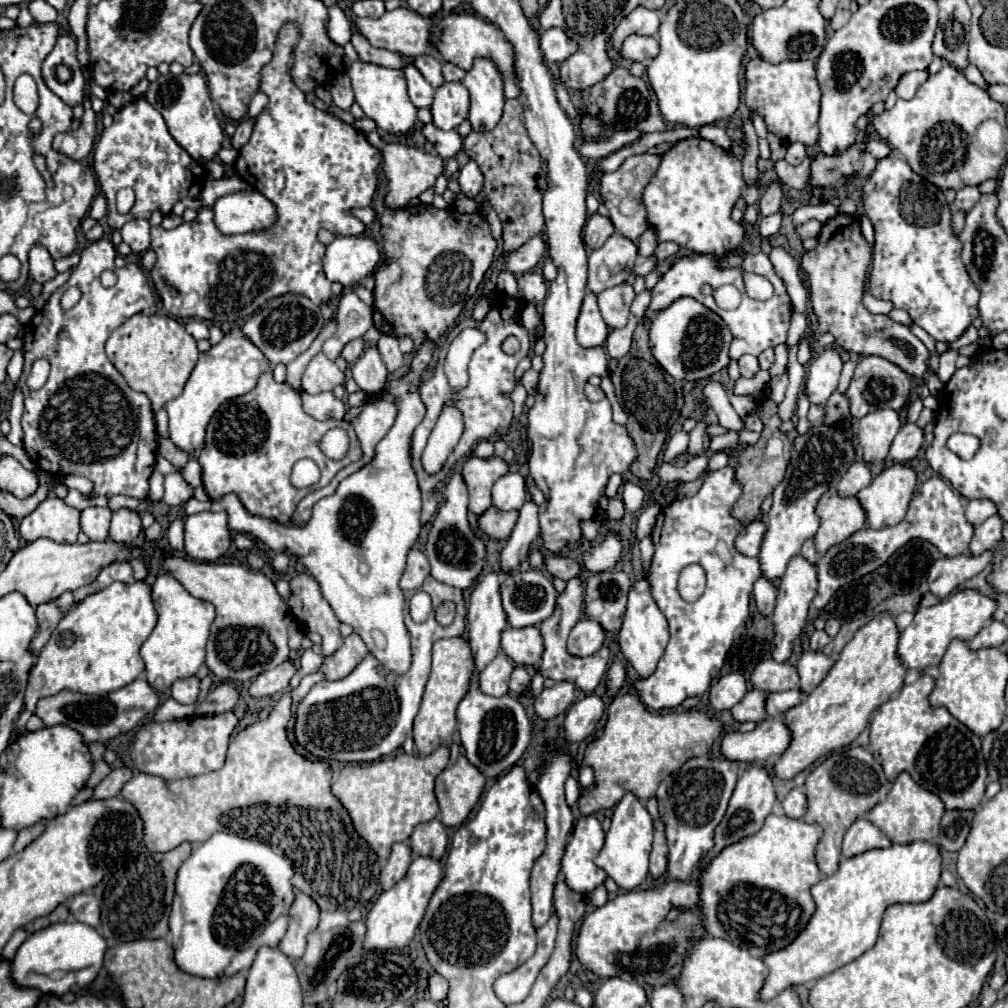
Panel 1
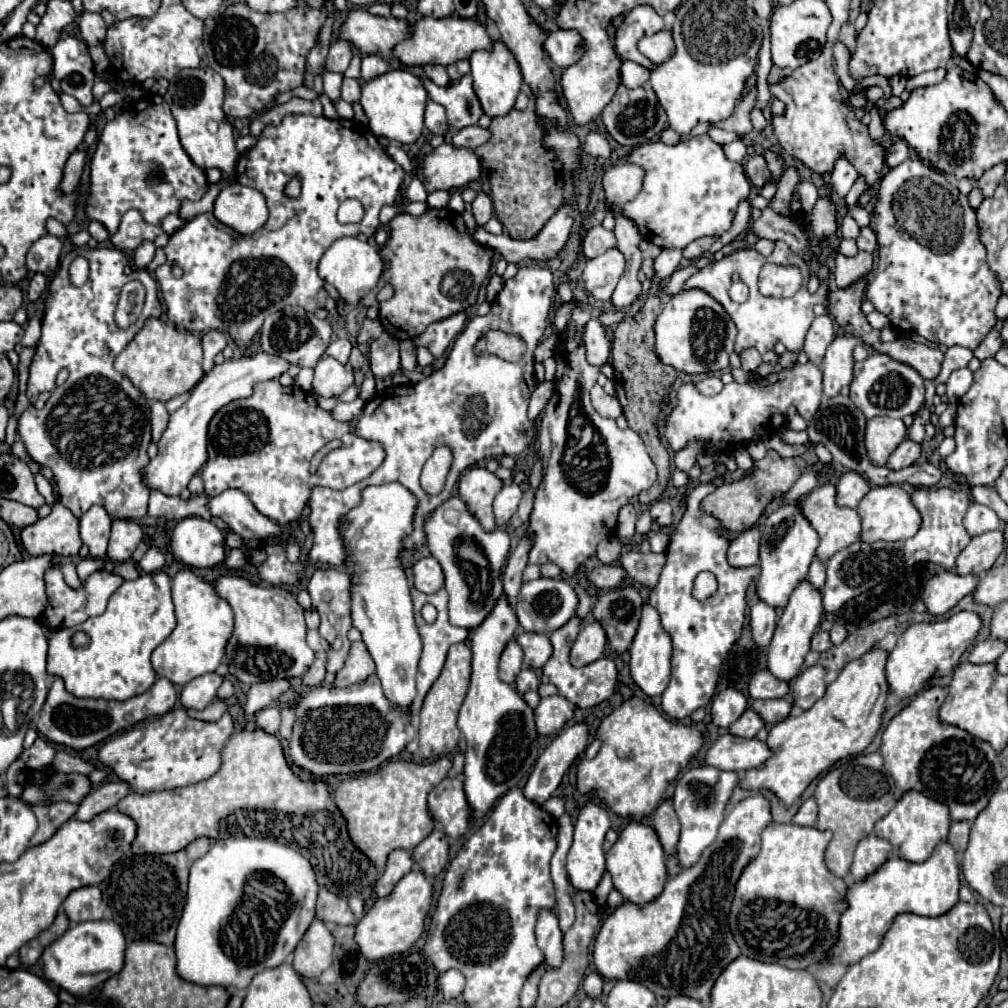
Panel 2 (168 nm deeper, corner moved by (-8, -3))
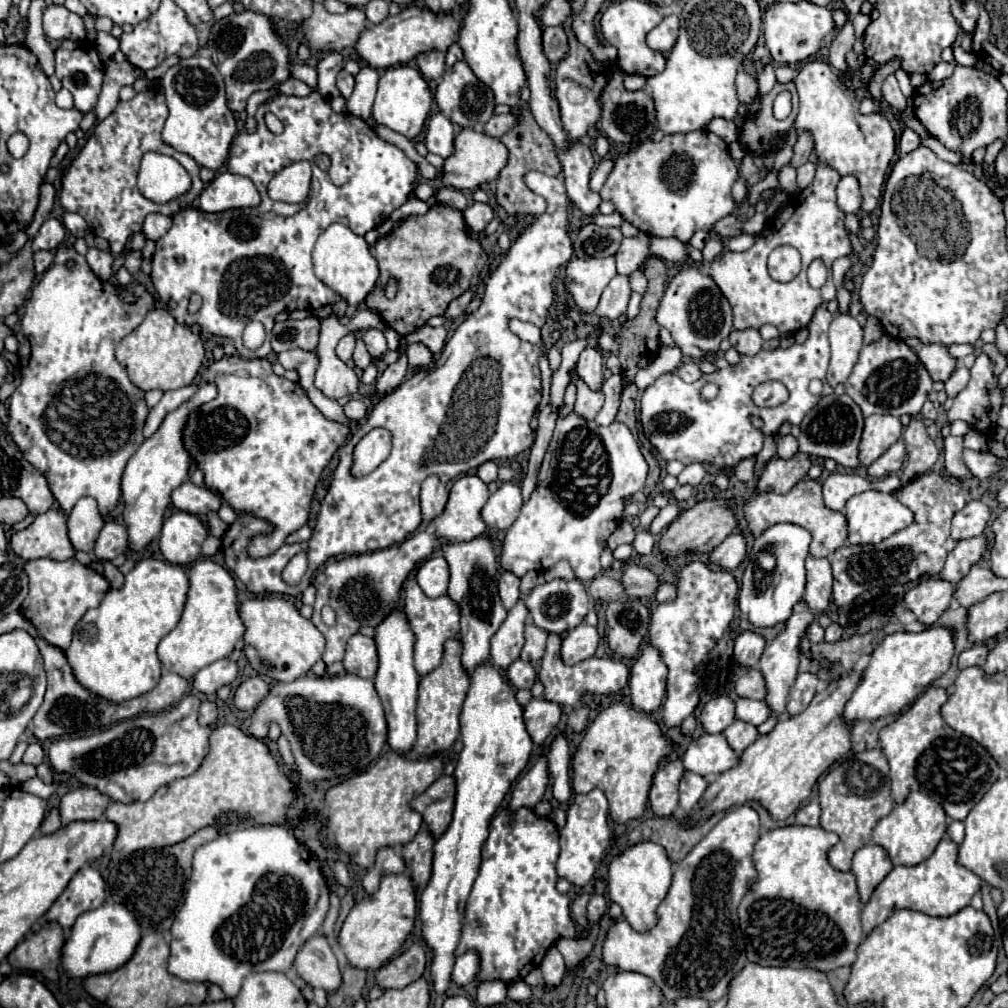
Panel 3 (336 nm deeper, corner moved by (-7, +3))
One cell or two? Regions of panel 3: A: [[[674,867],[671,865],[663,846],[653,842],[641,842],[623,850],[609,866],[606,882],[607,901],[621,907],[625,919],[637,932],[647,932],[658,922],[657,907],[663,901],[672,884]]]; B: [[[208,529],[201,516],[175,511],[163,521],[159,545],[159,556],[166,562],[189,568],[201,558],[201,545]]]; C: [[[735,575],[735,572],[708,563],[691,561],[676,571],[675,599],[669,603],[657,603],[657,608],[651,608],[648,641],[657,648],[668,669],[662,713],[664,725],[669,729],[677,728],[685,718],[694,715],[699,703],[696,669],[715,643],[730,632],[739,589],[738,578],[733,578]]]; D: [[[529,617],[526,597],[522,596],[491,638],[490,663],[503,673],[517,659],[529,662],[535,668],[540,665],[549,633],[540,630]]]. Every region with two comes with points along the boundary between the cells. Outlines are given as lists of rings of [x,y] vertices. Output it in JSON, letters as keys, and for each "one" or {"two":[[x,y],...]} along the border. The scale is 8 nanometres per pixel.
{"A":"one","B":"one","C":"one","D":{"two":[[528,620],[523,626],[524,641],[519,653],[520,658]]}}

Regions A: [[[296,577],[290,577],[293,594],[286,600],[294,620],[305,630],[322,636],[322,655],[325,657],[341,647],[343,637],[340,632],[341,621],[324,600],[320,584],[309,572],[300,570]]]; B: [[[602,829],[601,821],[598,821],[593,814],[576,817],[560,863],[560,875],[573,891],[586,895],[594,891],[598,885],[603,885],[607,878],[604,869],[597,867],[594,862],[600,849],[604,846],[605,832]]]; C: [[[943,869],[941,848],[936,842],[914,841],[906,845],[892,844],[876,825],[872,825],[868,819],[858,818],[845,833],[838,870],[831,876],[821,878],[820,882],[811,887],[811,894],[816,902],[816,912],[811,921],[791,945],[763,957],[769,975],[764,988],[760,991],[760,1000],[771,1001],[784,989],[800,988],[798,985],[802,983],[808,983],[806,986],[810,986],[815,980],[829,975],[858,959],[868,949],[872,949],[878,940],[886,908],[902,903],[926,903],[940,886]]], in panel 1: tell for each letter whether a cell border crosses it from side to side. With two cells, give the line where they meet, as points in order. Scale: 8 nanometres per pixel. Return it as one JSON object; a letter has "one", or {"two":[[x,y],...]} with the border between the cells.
{"A":"one","B":"one","C":{"two":[[892,844],[886,847],[871,848],[859,854],[841,858]]}}

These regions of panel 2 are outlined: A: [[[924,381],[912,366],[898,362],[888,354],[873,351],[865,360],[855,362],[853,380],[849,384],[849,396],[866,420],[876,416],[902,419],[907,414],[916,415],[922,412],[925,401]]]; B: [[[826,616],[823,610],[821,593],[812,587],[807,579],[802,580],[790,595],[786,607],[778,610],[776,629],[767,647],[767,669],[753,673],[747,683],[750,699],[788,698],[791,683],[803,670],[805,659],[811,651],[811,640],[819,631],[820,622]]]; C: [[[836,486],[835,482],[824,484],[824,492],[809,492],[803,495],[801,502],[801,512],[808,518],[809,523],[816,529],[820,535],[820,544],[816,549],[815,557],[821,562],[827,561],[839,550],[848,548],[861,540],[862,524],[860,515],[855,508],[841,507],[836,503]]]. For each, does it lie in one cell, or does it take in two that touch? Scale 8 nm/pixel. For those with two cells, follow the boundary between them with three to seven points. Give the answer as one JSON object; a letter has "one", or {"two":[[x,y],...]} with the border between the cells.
{"A":"one","B":{"two":[[766,669],[777,678],[784,679],[790,683]]},"C":"one"}

